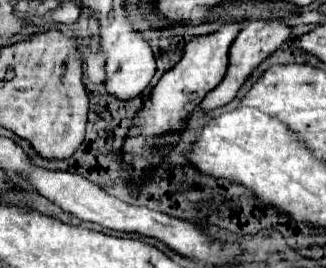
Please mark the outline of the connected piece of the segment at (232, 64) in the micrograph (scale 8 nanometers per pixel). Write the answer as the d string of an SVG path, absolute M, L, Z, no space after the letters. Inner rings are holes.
M251 21L247 23L241 33L237 35L237 39L233 41L231 45L231 51L229 51L229 69L223 77L223 81L217 85L217 89L213 89L209 95L205 95L205 99L201 101L199 109L201 111L213 111L217 107L223 107L227 105L229 101L235 99L237 91L241 89L241 85L249 79L249 75L267 59L271 57L279 47L281 43L291 35L291 29L285 25L285 23L279 23L279 21Z

